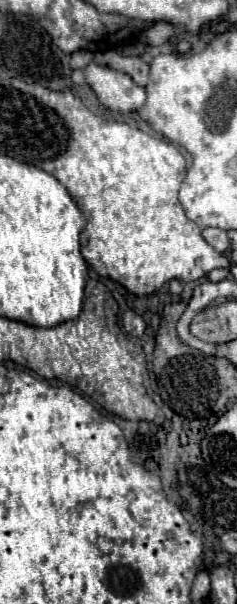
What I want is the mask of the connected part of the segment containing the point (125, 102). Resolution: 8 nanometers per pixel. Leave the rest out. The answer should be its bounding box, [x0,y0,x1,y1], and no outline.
[84,63,146,111]

